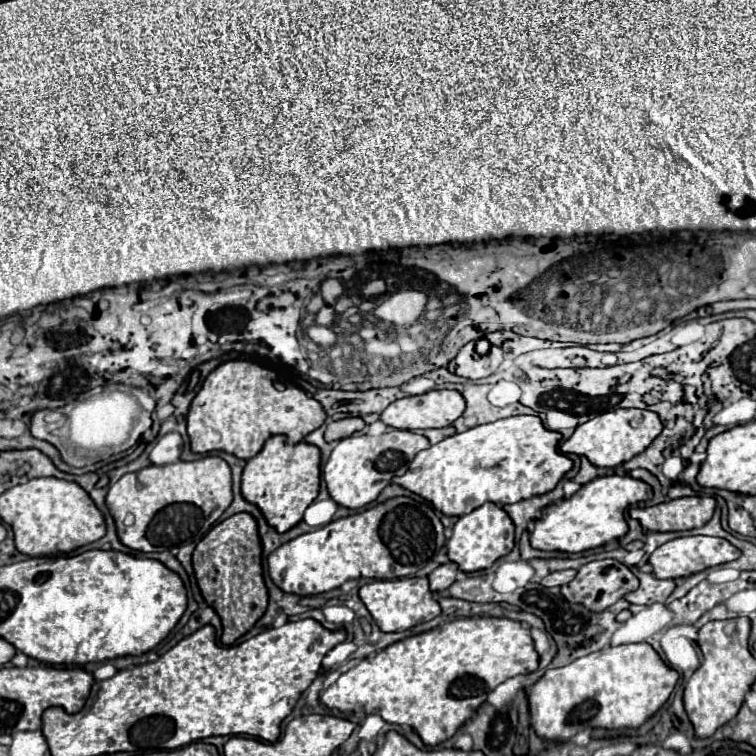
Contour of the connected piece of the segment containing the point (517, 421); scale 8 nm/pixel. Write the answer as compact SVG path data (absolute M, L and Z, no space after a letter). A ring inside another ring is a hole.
M537 415L505 417L455 433L419 451L407 473L395 477L395 483L431 501L441 513L461 517L485 501L507 505L553 491L573 467L571 459L559 453L559 443L561 433L545 429Z

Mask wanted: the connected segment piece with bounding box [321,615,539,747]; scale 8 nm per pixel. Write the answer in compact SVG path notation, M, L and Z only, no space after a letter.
M463 617L443 621L439 627L405 637L383 651L365 657L359 665L343 673L331 687L321 691L321 703L329 709L353 711L359 709L363 713L377 713L387 723L395 725L411 725L423 739L425 745L439 745L455 735L455 731L473 715L475 707L479 707L487 693L493 691L499 683L509 677L533 673L537 669L539 655L533 649L533 639L529 629L525 629L519 621L507 617Z

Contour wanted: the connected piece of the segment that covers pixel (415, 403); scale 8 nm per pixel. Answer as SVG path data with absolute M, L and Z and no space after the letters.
M433 389L423 395L403 397L391 403L383 413L381 421L395 429L429 429L447 427L465 411L465 399L459 391Z

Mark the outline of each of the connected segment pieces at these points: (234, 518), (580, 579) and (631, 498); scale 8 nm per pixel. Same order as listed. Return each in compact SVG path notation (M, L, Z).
M235 513L217 523L195 547L193 569L199 579L199 589L207 605L211 605L223 621L223 645L233 645L243 637L267 609L267 587L263 581L261 539L257 523L249 513Z
M601 559L601 561L585 563L577 571L575 579L561 587L561 593L571 603L581 603L591 611L603 611L609 605L613 605L617 599L625 597L625 593L635 591L637 587L639 587L639 579L631 573L631 569L627 565L623 565L623 563L615 561L615 559Z
M605 475L585 483L573 497L555 501L543 509L531 533L531 547L541 551L581 553L619 539L627 533L625 509L649 499L649 485L631 475Z

